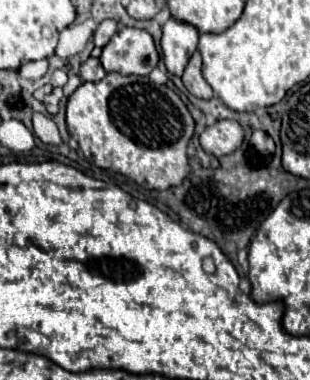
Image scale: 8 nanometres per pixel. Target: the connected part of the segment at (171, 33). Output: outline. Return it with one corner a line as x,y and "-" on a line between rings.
170,17
162,25
162,53
164,53
164,63
170,73
182,75
190,55
198,47
198,29
190,23
182,23
174,17

